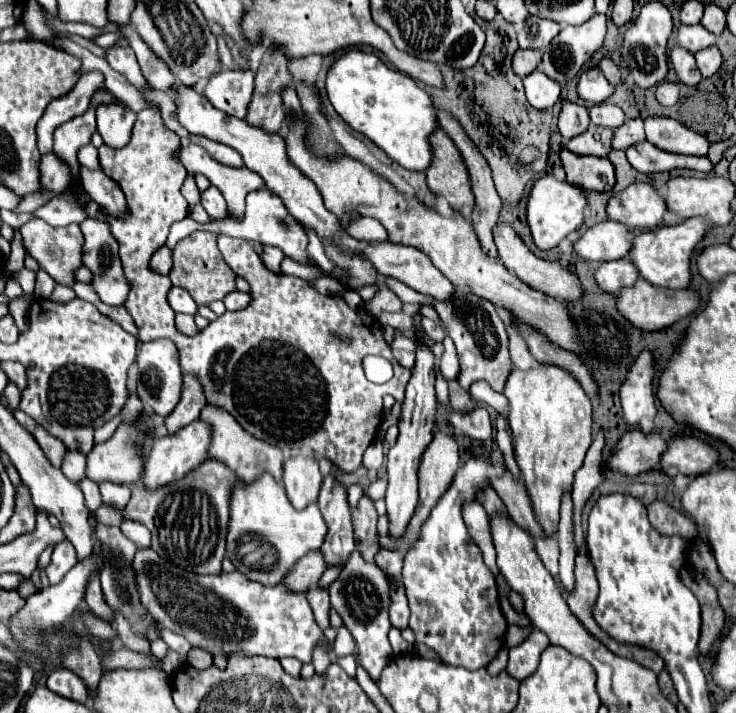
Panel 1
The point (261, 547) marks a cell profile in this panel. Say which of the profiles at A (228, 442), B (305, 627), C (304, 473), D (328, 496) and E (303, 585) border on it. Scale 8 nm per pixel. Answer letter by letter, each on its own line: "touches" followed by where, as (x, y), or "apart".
A: touches (261, 475)
B: touches (255, 580)
C: touches (291, 502)
D: touches (325, 522)
E: touches (296, 562)

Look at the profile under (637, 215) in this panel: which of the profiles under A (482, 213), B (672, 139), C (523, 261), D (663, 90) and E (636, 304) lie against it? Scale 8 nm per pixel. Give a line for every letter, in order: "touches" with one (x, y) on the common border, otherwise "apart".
A: apart
B: apart
C: apart
D: apart
E: apart

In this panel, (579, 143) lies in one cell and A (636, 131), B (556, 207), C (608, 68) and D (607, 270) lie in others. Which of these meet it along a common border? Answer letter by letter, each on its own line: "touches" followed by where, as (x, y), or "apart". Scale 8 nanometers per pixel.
A: touches (612, 140)
B: apart
C: apart
D: apart

